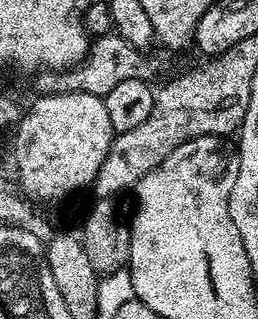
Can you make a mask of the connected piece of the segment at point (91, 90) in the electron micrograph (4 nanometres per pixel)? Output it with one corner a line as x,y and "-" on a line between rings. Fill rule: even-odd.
108,32
105,35
96,37
88,45
87,54
76,64
70,66
68,70
59,73
43,72
38,75
35,82
35,94
98,94
100,96
108,94
111,89
121,84
125,80
154,79
154,74
159,70
159,62
155,58
147,58
144,51
133,48
129,40
125,40
121,35

